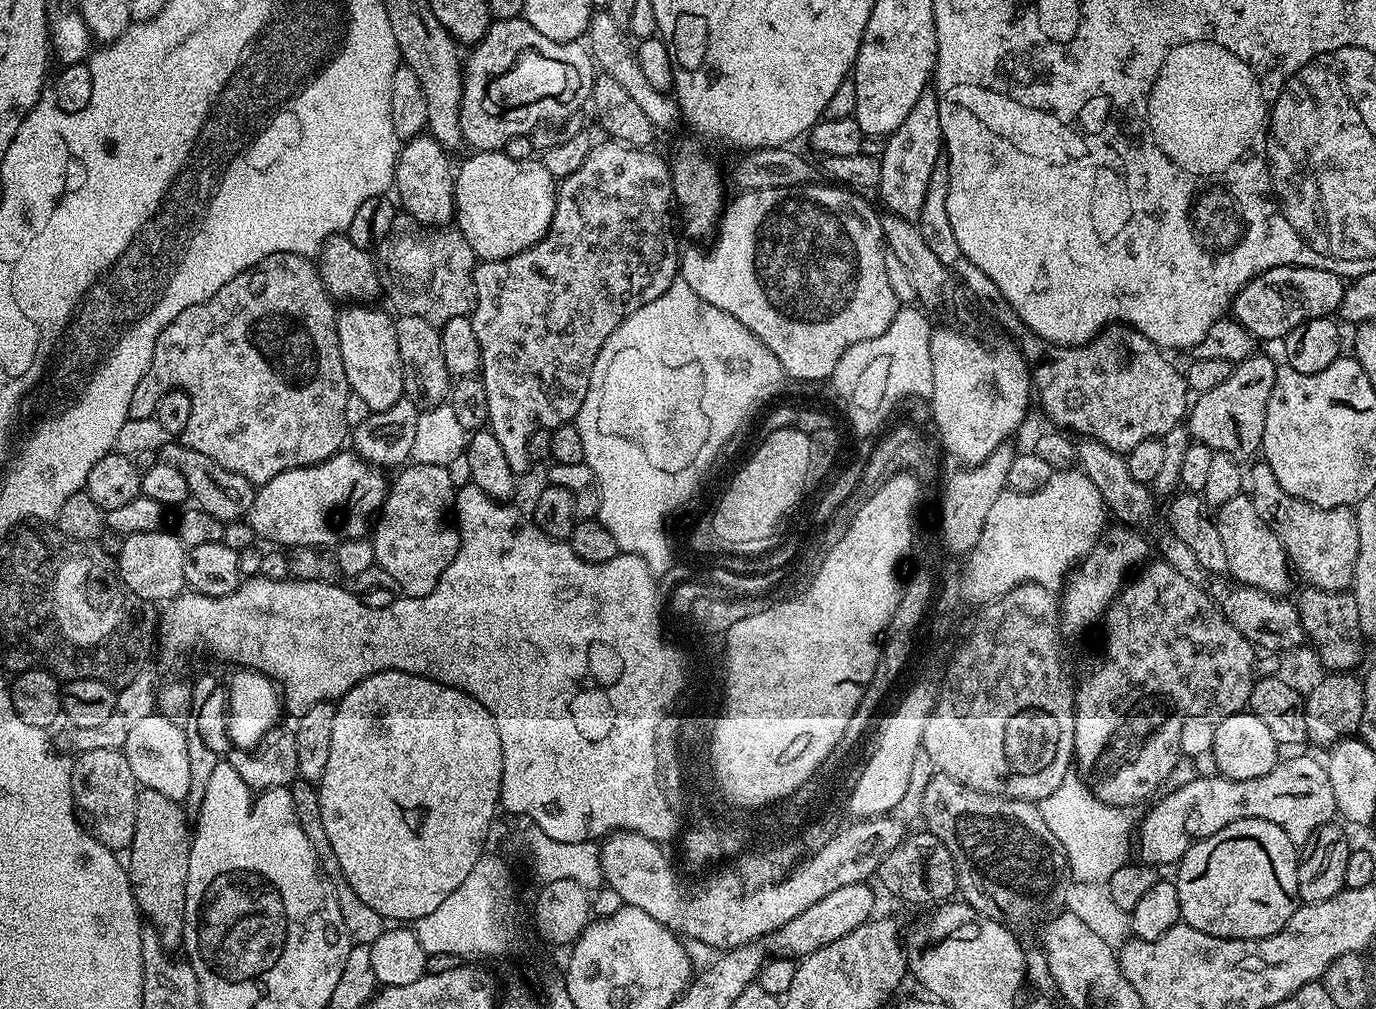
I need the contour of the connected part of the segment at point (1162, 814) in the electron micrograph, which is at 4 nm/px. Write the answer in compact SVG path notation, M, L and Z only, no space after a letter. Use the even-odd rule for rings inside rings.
M1312 756L1281 759L1274 770L1270 770L1270 774L1262 774L1262 778L1235 780L1219 774L1211 775L1196 776L1173 792L1165 791L1159 797L1161 800L1145 814L1144 821L1139 821L1139 859L1143 863L1179 865L1189 844L1222 830L1222 826L1230 826L1230 822L1246 818L1274 822L1274 826L1282 826L1282 830L1286 830L1286 838L1290 838L1292 844L1302 846L1314 830L1337 815L1327 767Z

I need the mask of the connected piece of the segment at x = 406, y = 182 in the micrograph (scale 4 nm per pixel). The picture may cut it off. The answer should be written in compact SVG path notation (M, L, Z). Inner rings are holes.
M425 134L403 141L396 159L394 192L399 207L428 228L451 225L456 214L456 177L454 164L448 161L447 155L449 153L443 144L438 143L430 134Z

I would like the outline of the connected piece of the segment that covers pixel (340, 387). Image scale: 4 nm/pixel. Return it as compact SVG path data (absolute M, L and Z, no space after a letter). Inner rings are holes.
M279 252L270 254L270 258L262 258L262 262L258 262L247 268L242 274L230 278L230 282L226 282L226 286L222 286L222 290L218 290L218 294L214 294L214 298L210 298L206 302L198 302L194 306L182 310L182 314L178 314L178 318L174 318L174 322L170 322L170 326L166 326L160 331L158 342L154 346L154 358L150 362L146 374L142 374L138 386L134 389L134 395L130 398L128 418L133 420L134 418L155 416L158 398L162 398L162 394L166 394L170 390L180 388L190 398L190 422L186 422L186 430L182 434L183 443L187 444L189 448L198 450L198 454L206 454L206 458L214 458L214 462L218 462L218 466L226 466L226 470L234 470L234 474L242 474L242 478L246 478L254 486L270 482L270 478L274 478L286 470L321 464L335 452L341 451L350 436L350 429L346 422L346 398L350 389L346 382L346 370L342 366L342 354L338 346L337 311L337 305L328 295L320 278L317 265L309 257L299 256L293 252Z

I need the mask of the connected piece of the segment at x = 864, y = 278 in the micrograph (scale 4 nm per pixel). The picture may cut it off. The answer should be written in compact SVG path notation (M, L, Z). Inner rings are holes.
M828 182L816 184L798 185L794 188L776 189L754 189L752 191L741 191L736 201L725 207L719 225L711 241L712 249L703 252L700 248L683 249L678 260L678 272L684 281L710 306L718 306L718 310L726 310L746 330L750 330L771 352L777 352L779 360L784 360L787 368L792 368L795 376L824 376L836 359L841 350L846 350L848 344L866 342L866 338L878 338L878 334L886 334L890 322L894 322L894 314L898 307L898 301L886 276L886 267L883 256L886 251L883 236L881 217L867 204L865 197L855 190L849 190L844 186L833 186Z

